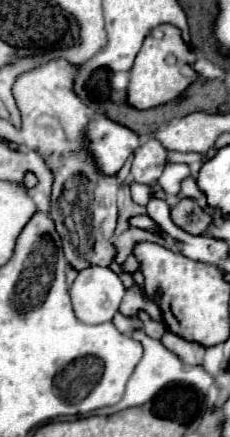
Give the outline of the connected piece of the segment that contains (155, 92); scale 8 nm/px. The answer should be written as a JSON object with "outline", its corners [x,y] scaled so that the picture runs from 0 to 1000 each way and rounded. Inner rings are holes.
{"outline":[[[700,55],[700,59],[665,64],[630,82],[630,96],[561,165],[552,233],[604,252],[639,252],[639,247],[674,247],[691,238],[743,233],[857,178],[839,146],[848,146],[848,124],[796,96],[778,64],[761,64],[743,55]]]}

